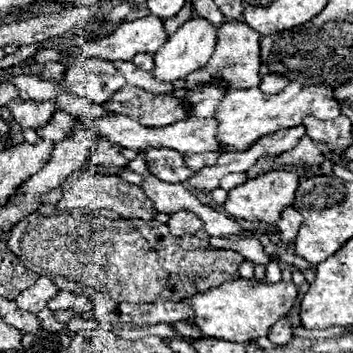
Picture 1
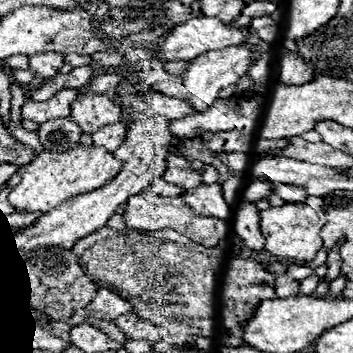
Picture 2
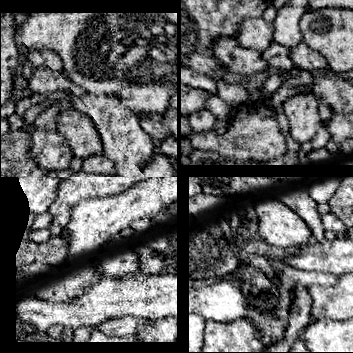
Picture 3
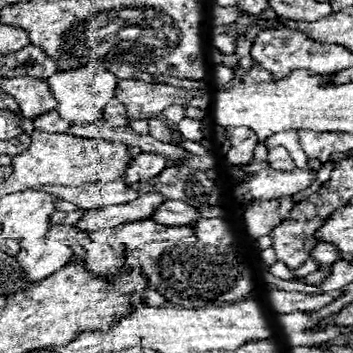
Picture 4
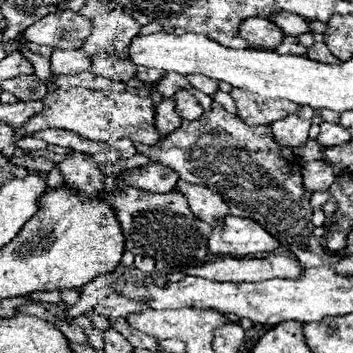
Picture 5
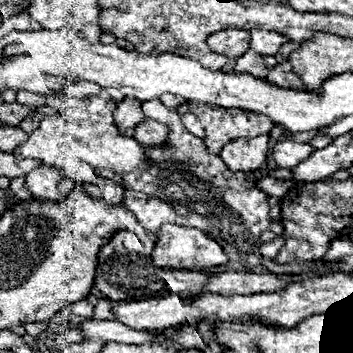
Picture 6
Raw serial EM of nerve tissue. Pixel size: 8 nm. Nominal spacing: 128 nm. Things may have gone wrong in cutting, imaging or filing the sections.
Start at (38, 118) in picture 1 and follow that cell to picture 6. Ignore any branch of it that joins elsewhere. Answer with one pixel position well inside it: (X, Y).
(22, 22)

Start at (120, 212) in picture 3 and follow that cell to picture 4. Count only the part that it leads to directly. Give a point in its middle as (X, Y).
(25, 214)

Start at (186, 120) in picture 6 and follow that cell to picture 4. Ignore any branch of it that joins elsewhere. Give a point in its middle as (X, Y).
(193, 130)

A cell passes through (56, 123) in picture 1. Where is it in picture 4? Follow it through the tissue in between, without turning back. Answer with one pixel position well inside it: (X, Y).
(51, 122)

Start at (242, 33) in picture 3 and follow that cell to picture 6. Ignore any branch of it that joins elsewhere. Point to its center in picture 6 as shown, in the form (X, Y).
(262, 42)

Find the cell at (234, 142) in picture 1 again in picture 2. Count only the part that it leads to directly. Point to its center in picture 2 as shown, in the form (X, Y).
(282, 111)

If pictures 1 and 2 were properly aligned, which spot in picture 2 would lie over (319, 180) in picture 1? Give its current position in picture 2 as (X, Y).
(335, 186)

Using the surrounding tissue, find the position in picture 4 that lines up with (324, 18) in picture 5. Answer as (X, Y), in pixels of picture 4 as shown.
(266, 44)

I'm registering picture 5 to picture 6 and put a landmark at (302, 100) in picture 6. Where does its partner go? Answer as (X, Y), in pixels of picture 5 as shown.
(350, 83)

